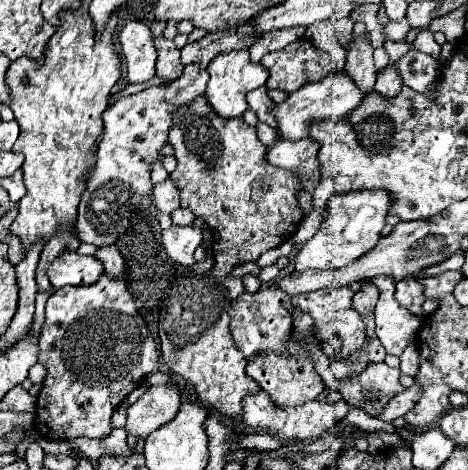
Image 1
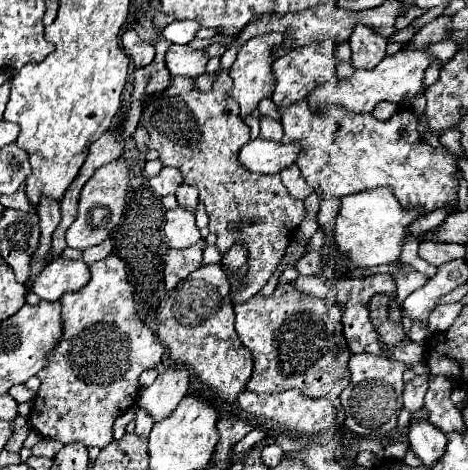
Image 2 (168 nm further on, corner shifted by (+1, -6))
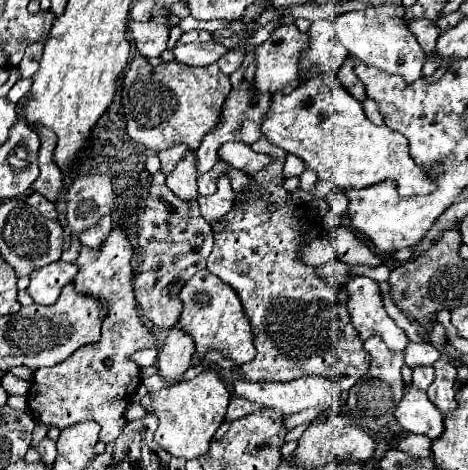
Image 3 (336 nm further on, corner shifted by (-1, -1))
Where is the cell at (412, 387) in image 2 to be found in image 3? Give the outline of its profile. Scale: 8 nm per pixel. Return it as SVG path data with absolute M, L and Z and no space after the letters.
M426 365L414 367L412 385L416 385L416 389L424 389L426 391L432 381L434 381L434 367L426 367Z

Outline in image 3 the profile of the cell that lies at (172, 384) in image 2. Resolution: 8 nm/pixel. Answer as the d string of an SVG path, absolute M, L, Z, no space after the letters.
M178 325L170 329L166 341L158 353L158 371L166 381L176 381L190 367L196 345L192 337Z

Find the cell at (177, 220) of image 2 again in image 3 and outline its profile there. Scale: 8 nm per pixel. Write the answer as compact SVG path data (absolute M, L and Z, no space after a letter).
M186 151L186 155L180 159L176 169L166 177L166 187L174 191L176 197L190 201L198 197L198 185L196 185L196 151Z

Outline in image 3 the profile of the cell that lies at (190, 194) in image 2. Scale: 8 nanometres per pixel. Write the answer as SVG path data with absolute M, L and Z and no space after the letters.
M246 79L238 87L232 87L232 91L228 93L228 97L222 105L218 125L204 135L204 139L202 139L202 143L196 151L198 153L198 175L204 175L206 171L210 171L216 165L216 151L224 143L228 143L228 141L240 141L240 143L246 143L246 145L256 143L262 137L260 125L262 125L262 117L264 117L268 105L270 105L270 95L254 91L252 85Z

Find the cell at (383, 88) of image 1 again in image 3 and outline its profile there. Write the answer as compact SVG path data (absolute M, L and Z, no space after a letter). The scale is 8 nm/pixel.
M366 99L362 105L364 105L366 117L368 117L372 123L376 123L376 125L382 125L382 123L384 123L384 119L382 119L382 115L380 115L380 111L378 111L378 105L376 105L372 99Z

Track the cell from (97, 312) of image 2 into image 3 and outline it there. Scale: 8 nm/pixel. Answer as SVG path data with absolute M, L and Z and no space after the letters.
M114 227L110 231L110 235L106 237L106 241L100 245L100 249L88 249L86 245L82 245L80 255L74 259L74 263L80 267L74 277L76 291L94 295L94 297L102 299L104 303L108 303L110 315L104 319L100 343L80 347L66 361L54 365L54 367L42 367L34 373L32 389L28 393L28 407L30 407L32 417L38 423L42 421L46 425L56 425L58 429L66 429L68 425L74 425L80 421L96 421L102 427L100 441L104 441L104 443L116 441L116 437L122 433L122 429L126 425L126 419L124 419L126 405L132 403L132 397L136 395L136 389L142 383L140 367L136 363L132 363L128 357L130 357L130 353L134 353L142 347L156 347L156 337L140 323L140 317L138 317L138 309L136 309L136 301L134 301L134 293L132 293L132 265L130 265L132 255L134 255L132 243L124 235L124 231Z

